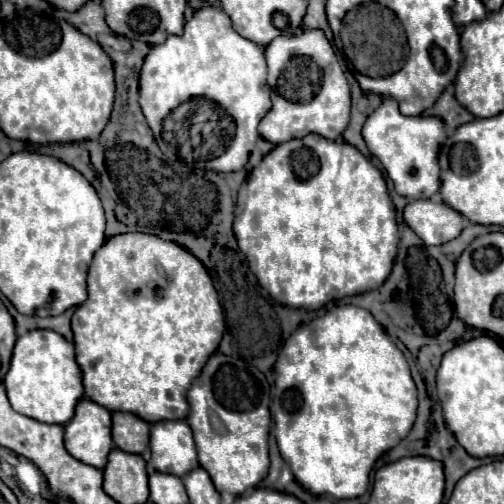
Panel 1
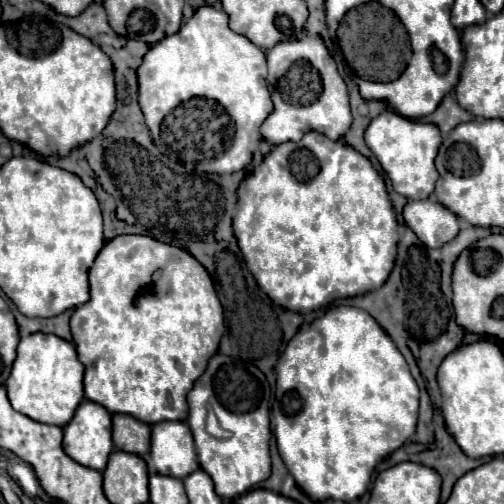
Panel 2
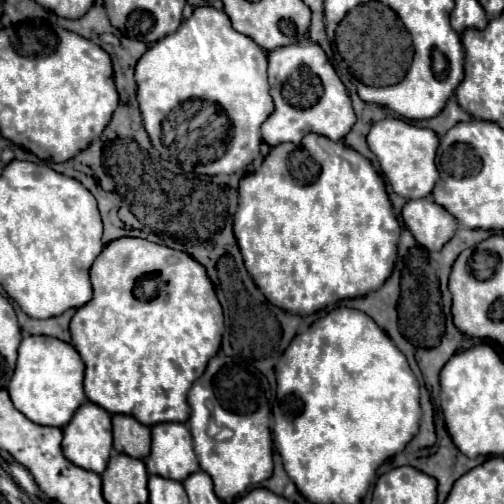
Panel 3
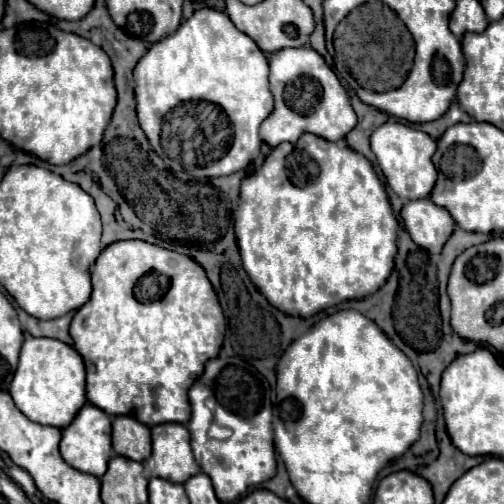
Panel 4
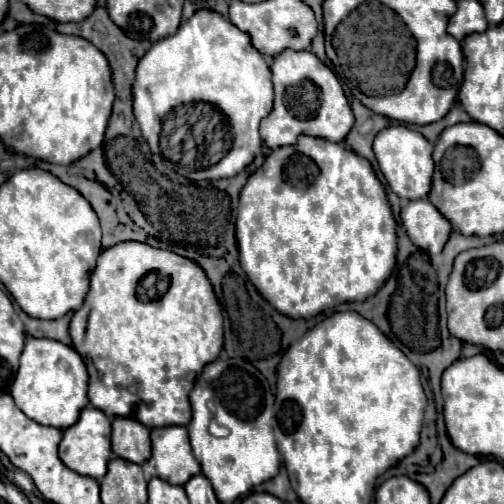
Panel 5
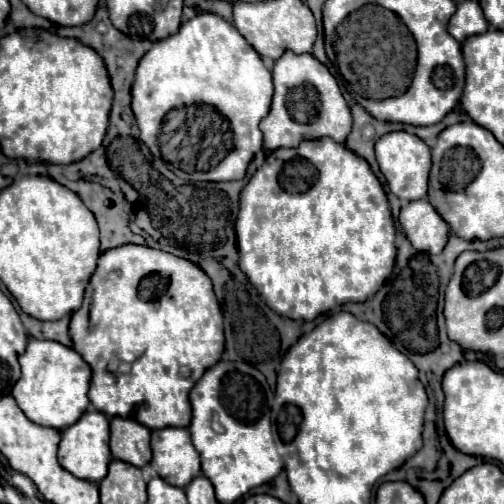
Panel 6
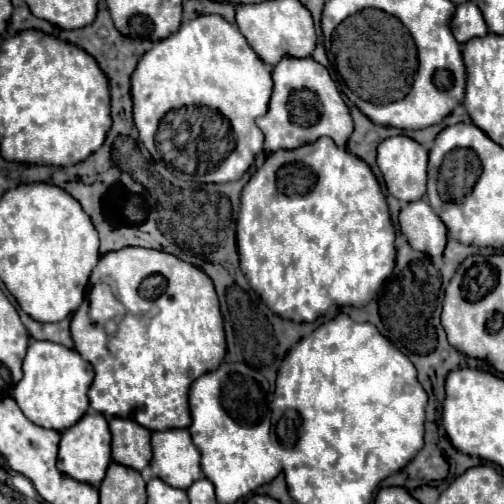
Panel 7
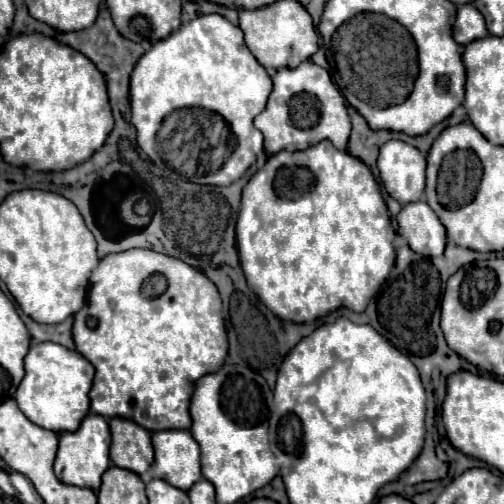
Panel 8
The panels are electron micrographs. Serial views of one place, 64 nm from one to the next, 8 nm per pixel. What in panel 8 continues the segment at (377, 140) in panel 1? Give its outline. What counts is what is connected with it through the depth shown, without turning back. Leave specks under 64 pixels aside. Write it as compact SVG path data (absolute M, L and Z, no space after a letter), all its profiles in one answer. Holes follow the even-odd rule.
M390 140L380 148L378 170L386 192L400 204L410 204L422 198L426 158L418 148Z

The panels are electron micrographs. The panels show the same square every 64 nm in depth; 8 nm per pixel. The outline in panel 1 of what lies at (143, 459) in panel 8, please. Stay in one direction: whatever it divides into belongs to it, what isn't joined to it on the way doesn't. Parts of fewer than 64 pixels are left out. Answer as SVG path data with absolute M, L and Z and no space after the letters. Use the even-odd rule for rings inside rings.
M114 412L112 414L112 440L114 440L114 446L124 452L142 454L148 448L150 424L130 412Z

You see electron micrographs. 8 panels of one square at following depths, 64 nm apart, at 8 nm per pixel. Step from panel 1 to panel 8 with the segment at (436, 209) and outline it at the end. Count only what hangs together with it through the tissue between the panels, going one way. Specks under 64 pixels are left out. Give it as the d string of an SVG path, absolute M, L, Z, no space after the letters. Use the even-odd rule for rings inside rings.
M424 200L402 206L398 214L398 228L414 252L430 258L442 256L446 246L446 228Z

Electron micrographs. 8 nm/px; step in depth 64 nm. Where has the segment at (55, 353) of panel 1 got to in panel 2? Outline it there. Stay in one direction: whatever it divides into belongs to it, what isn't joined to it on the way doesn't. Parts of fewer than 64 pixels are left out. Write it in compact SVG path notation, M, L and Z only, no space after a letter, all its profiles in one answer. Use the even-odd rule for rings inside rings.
M30 334L18 344L18 358L12 366L12 374L6 382L8 398L14 410L20 414L54 426L66 426L72 420L78 404L84 400L82 388L84 364L80 364L74 344L54 334Z

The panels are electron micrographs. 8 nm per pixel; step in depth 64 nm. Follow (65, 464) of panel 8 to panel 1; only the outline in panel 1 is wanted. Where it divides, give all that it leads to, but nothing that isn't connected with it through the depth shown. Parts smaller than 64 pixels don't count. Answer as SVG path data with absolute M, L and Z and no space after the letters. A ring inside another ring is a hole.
M82 398L76 406L74 418L64 426L64 446L68 454L88 466L104 468L113 449L110 416L112 414L104 406Z

